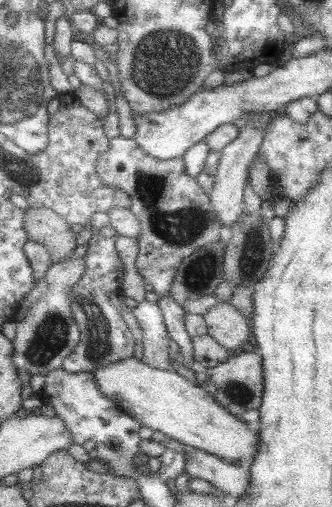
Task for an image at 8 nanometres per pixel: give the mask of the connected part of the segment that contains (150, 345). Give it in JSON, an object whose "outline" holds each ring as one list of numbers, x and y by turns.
{"outline":[[143,301,137,303,135,307,135,315,145,331,145,339,143,339,143,361,149,363,155,369,171,369,171,333,169,327,165,323,165,311,161,309,159,301]]}

